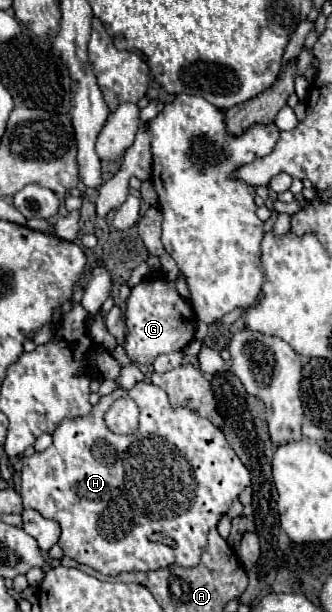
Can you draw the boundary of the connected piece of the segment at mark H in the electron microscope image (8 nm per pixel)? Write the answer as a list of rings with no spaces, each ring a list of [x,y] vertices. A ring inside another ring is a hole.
[[[139,382],[131,390],[117,388],[115,392],[101,396],[89,416],[63,420],[53,432],[53,444],[47,450],[35,452],[29,458],[23,456],[21,460],[23,506],[59,522],[59,546],[65,556],[109,576],[129,570],[151,572],[167,566],[197,566],[207,546],[209,530],[217,526],[219,518],[227,514],[243,488],[251,484],[249,470],[239,462],[223,432],[207,418],[195,414],[195,410],[187,410],[185,406],[173,408],[167,394],[151,382]],[[123,396],[133,398],[141,410],[139,430],[133,436],[109,432],[103,420],[107,408]],[[155,532],[167,534],[175,546],[153,542],[151,536]]]

